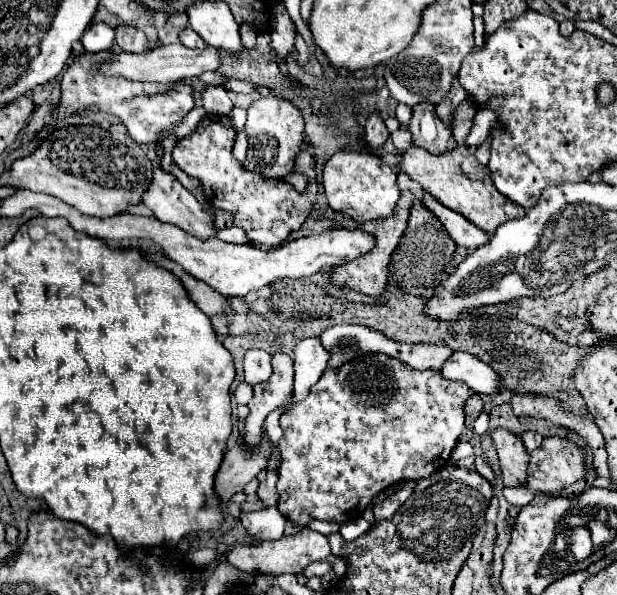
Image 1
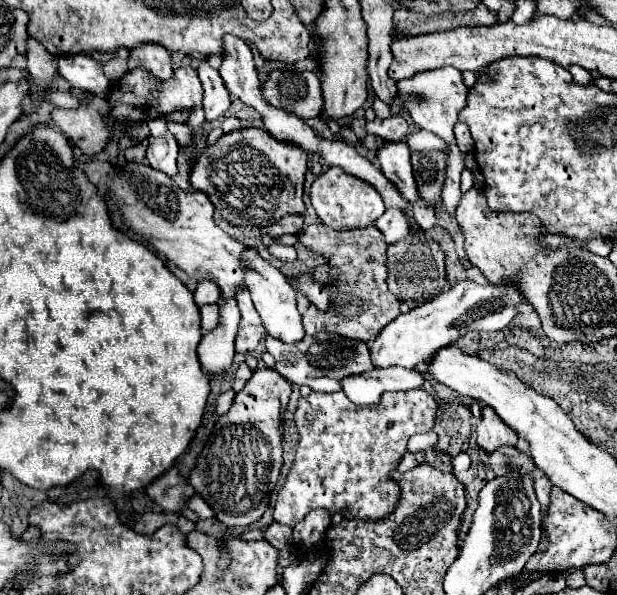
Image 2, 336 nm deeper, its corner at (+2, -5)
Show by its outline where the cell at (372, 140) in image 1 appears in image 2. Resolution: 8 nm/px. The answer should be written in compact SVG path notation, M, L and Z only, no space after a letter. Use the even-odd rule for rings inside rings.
M387 209L373 225L383 233L387 245L397 243L409 235L409 223L405 223L405 215L401 215L401 211Z

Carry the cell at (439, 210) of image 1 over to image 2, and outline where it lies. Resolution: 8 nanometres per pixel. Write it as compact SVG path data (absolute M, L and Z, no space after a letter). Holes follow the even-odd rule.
M385 141L379 149L377 149L377 161L381 171L385 171L385 175L389 175L389 179L393 179L393 185L401 191L401 195L405 195L405 199L409 199L409 203L417 203L417 205L425 205L421 203L421 199L417 199L417 185L413 183L413 173L411 173L411 163L409 163L409 149L405 143L401 141Z

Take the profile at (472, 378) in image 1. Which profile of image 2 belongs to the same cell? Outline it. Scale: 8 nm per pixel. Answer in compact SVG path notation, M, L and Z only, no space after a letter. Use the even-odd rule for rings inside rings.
M387 367L341 379L341 391L355 405L375 405L385 391L409 391L423 385L423 375L415 369Z

